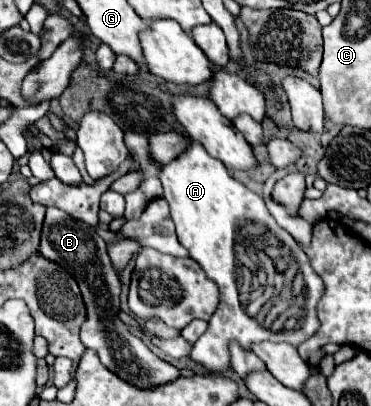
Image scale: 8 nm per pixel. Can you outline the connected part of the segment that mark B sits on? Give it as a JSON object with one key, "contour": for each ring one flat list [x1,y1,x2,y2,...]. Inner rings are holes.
{"contour":[[47,208,39,252,45,258,61,264,79,284,83,300,85,300,85,308,87,308,87,318,81,326,81,342,85,348,97,350,101,362,111,372,115,372,119,378,123,378,125,382,139,386,139,388,159,386,159,384,171,382,181,376,181,372,173,364,157,358,121,322,121,318,119,318,119,312,121,312,121,308,119,308,119,290,121,290,119,274,115,272,115,268,111,268,105,240,89,224,83,224,81,220,67,216,67,212,63,212,59,208]]}

